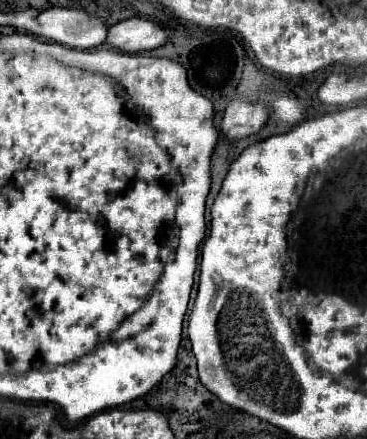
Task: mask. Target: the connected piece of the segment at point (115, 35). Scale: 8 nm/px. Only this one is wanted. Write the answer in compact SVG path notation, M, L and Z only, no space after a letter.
M133 17L111 25L105 43L125 53L139 53L157 49L159 45L167 43L167 33L153 21Z

